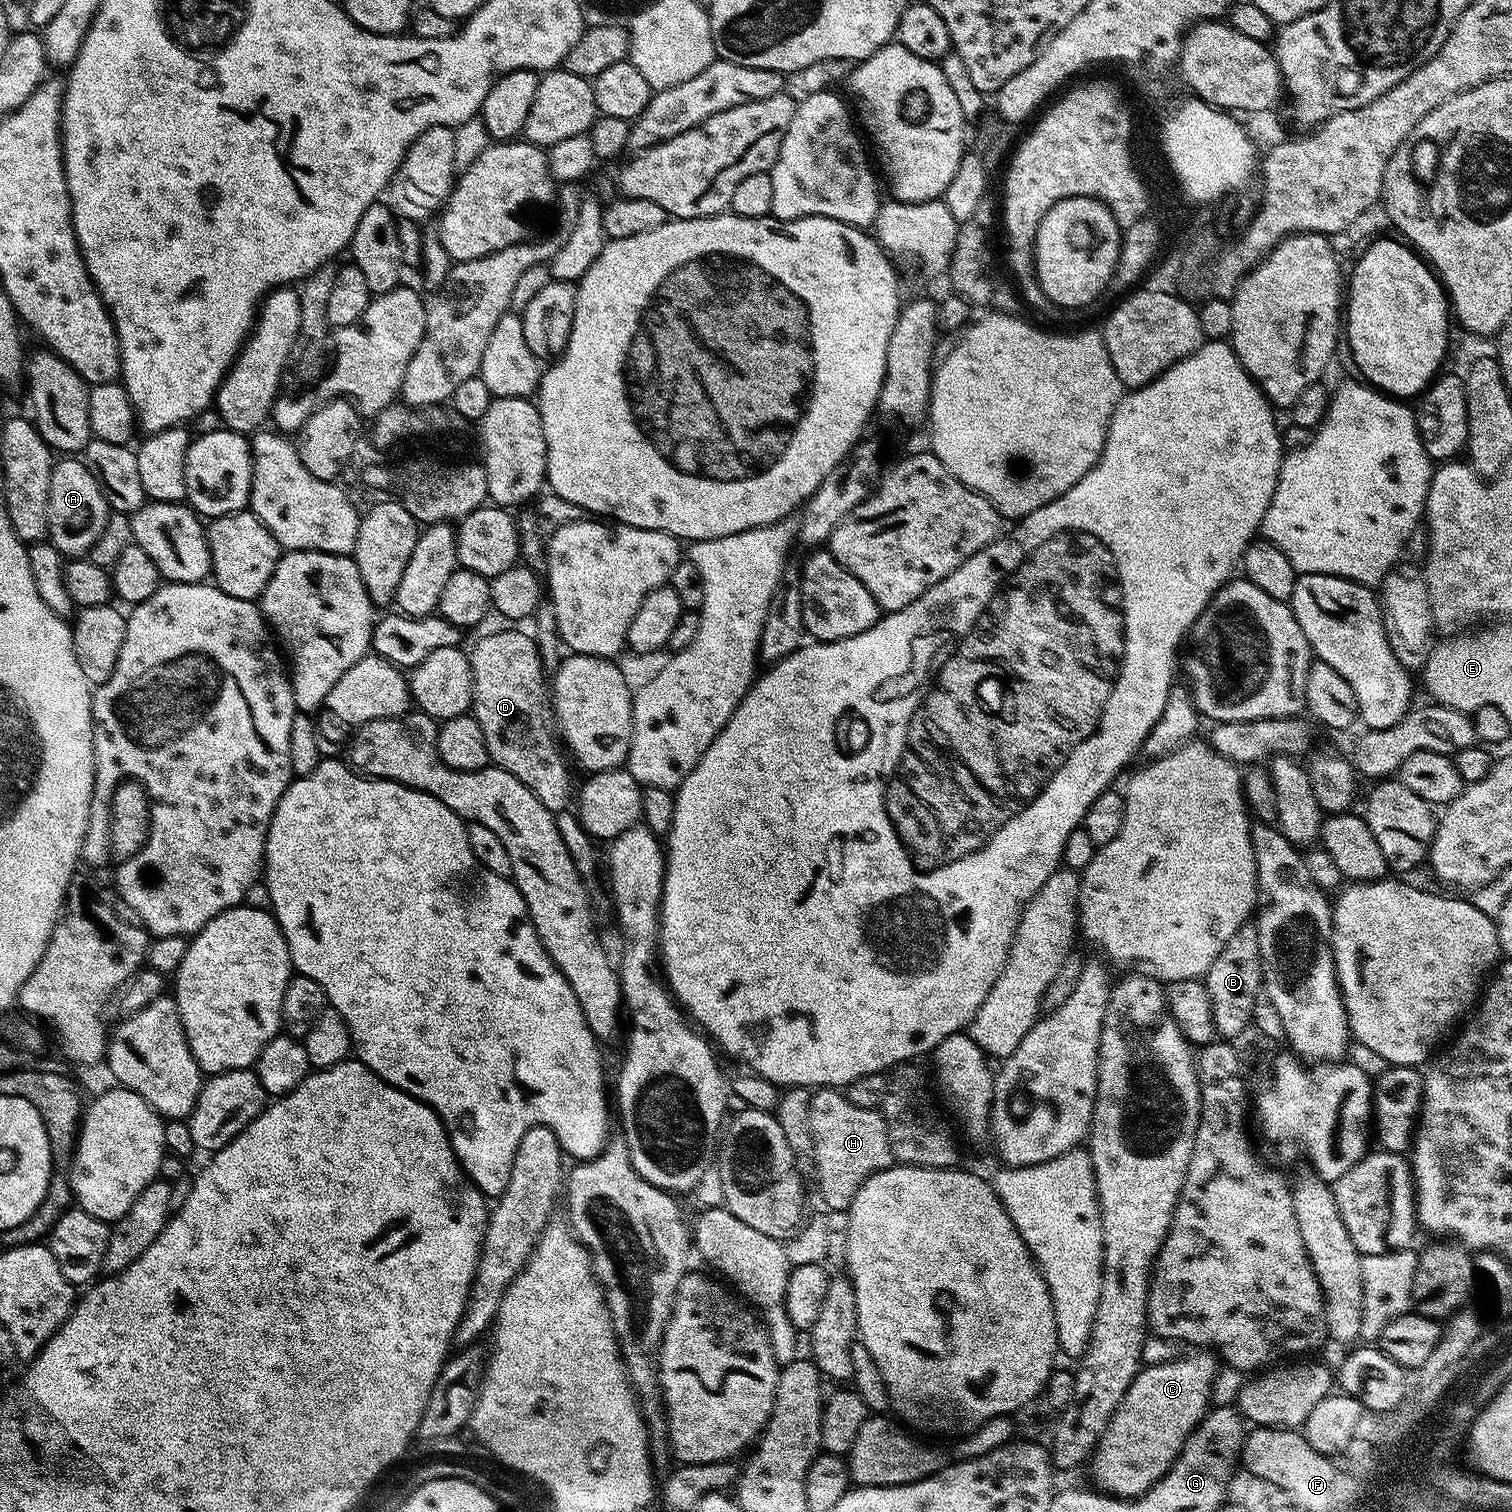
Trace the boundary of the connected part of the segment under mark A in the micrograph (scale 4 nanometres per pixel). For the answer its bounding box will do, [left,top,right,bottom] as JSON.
[47,458,109,558]

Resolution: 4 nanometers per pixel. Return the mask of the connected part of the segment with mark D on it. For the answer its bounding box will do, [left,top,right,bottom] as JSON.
[470,632,574,814]

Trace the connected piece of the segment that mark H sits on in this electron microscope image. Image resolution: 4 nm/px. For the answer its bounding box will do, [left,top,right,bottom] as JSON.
[810,1086,894,1213]

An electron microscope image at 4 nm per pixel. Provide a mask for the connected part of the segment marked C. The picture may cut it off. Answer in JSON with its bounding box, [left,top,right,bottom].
[1090,1350,1218,1498]

